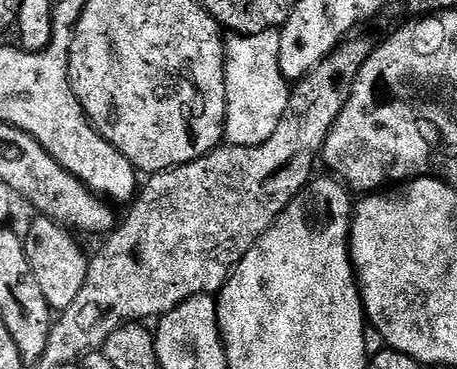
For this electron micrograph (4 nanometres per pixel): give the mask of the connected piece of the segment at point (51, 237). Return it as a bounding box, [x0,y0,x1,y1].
[22,216,89,313]

